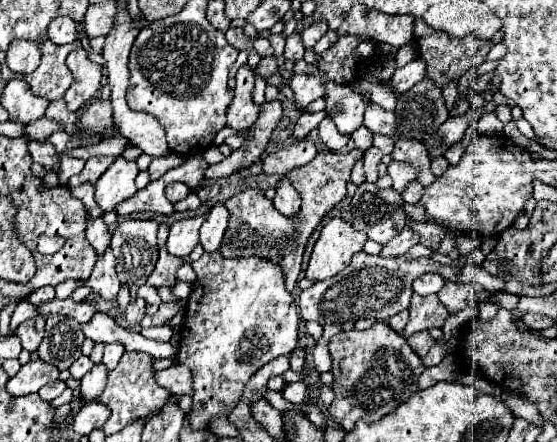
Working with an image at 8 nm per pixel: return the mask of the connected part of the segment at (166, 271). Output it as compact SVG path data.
M162 224L158 230L159 257L154 272L150 274L154 278L148 278L148 284L152 284L152 286L172 286L176 282L174 272L182 266L182 260L176 258L176 256L172 256L166 249L167 238L168 226Z

